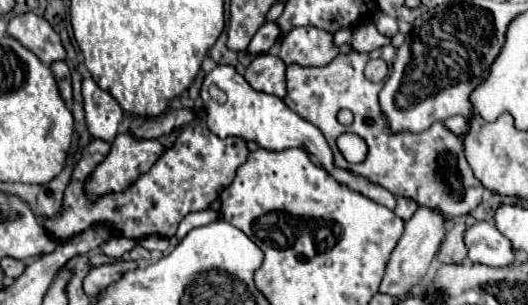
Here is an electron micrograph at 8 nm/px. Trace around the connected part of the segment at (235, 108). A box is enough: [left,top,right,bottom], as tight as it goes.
[201,65,395,209]

